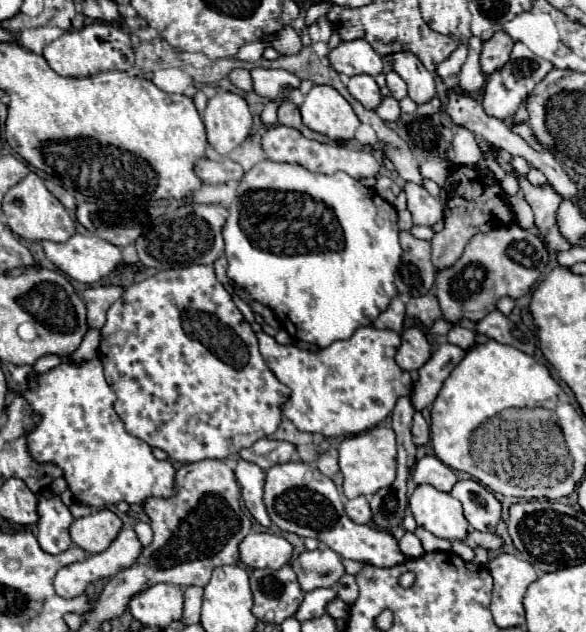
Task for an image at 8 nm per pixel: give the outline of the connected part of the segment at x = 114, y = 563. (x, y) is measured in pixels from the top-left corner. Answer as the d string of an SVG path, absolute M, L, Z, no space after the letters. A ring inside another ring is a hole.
M123 527L123 529L119 531L117 539L115 539L103 553L89 555L89 557L87 557L85 561L81 561L81 563L71 563L71 565L63 567L63 569L57 573L57 577L55 577L55 591L57 591L61 597L67 597L67 599L69 599L69 597L77 597L77 595L81 595L81 593L85 591L85 587L87 587L89 583L93 583L93 581L97 581L97 579L113 577L113 575L117 575L121 569L131 567L131 565L137 561L141 549L143 549L143 547L141 547L141 543L139 543L139 539L137 539L135 529Z

